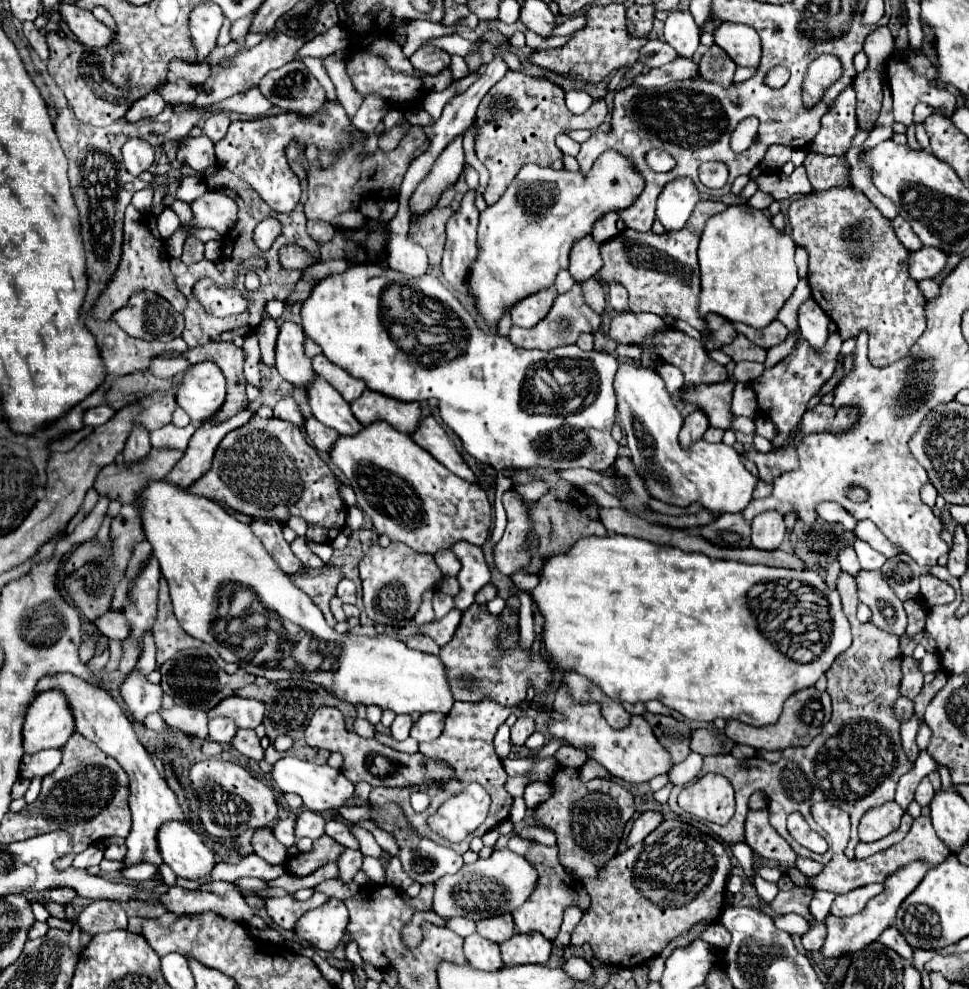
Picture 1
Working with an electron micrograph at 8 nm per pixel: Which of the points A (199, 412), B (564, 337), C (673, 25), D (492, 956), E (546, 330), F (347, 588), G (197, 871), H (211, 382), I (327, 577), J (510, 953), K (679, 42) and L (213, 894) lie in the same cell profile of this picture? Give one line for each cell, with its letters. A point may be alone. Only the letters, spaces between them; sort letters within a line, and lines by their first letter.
A H
B E
C K
D
F
G
I
J
L

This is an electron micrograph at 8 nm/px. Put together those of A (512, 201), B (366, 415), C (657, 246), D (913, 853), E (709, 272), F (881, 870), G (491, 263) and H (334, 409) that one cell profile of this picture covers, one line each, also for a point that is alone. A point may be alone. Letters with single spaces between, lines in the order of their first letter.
A G
B
C
D F
E
H

